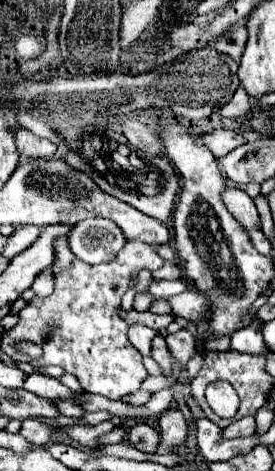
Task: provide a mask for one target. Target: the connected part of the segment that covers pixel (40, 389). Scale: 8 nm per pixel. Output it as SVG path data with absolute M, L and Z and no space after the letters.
M33 373L25 379L23 383L23 389L39 395L39 397L45 397L45 399L71 399L73 403L79 403L77 395L73 395L73 391L69 387L65 387L59 379L53 379L53 377L45 377L41 373Z

